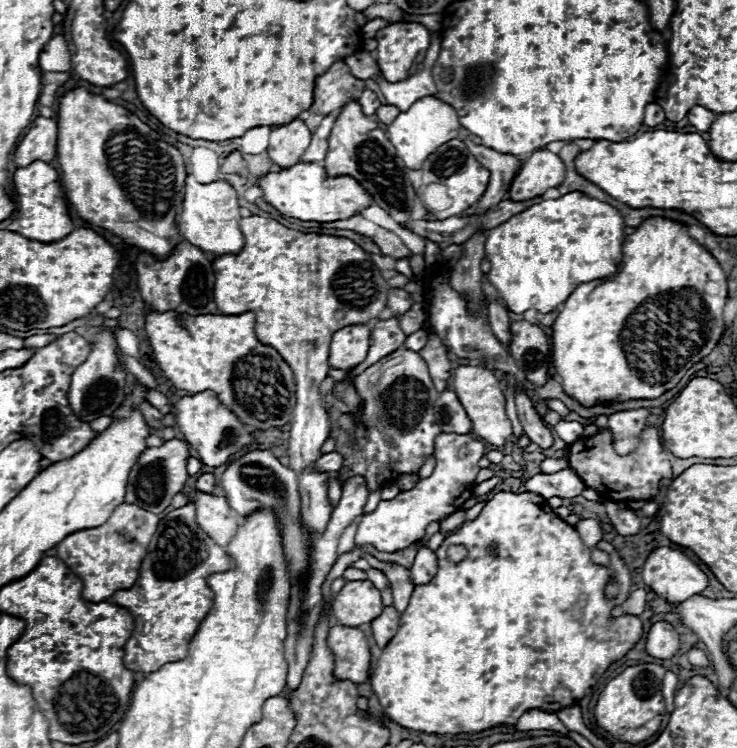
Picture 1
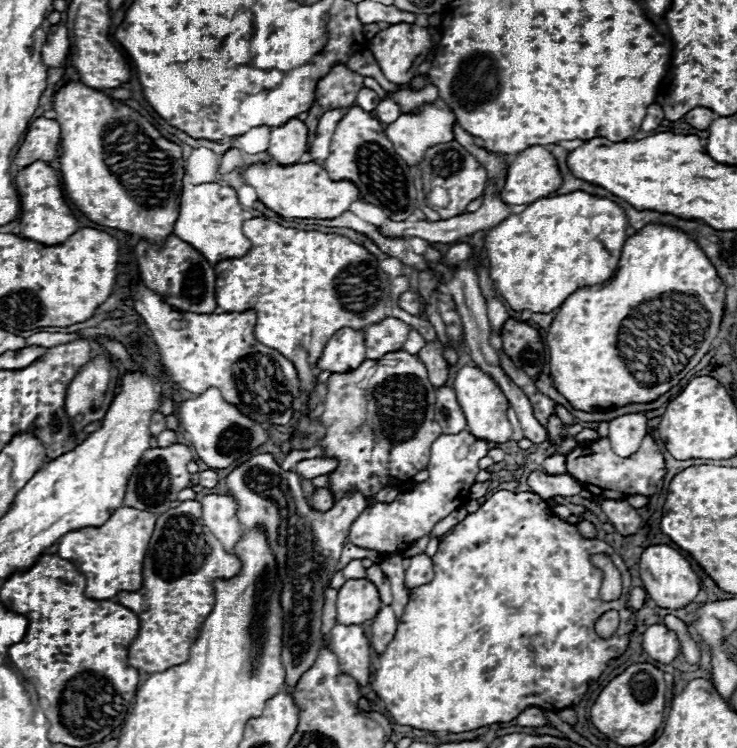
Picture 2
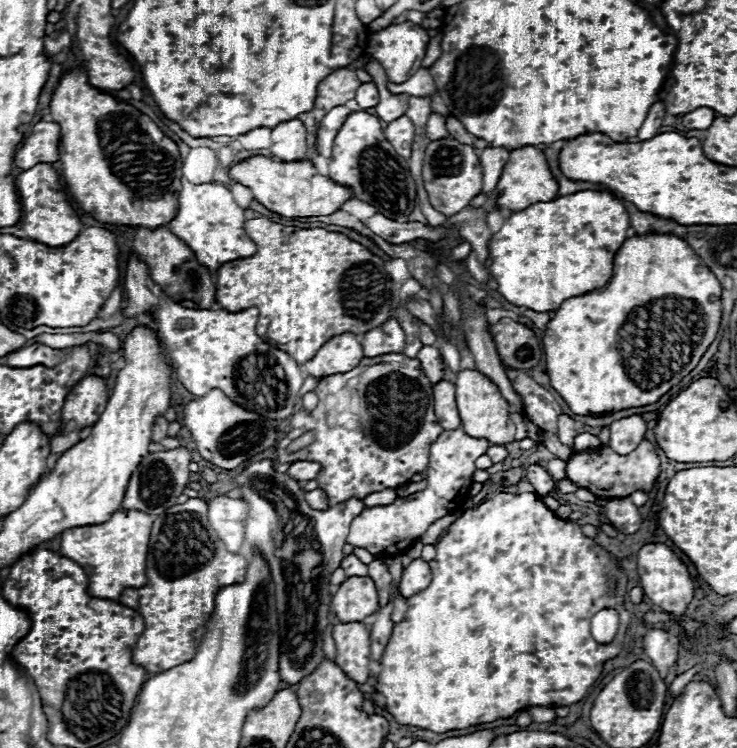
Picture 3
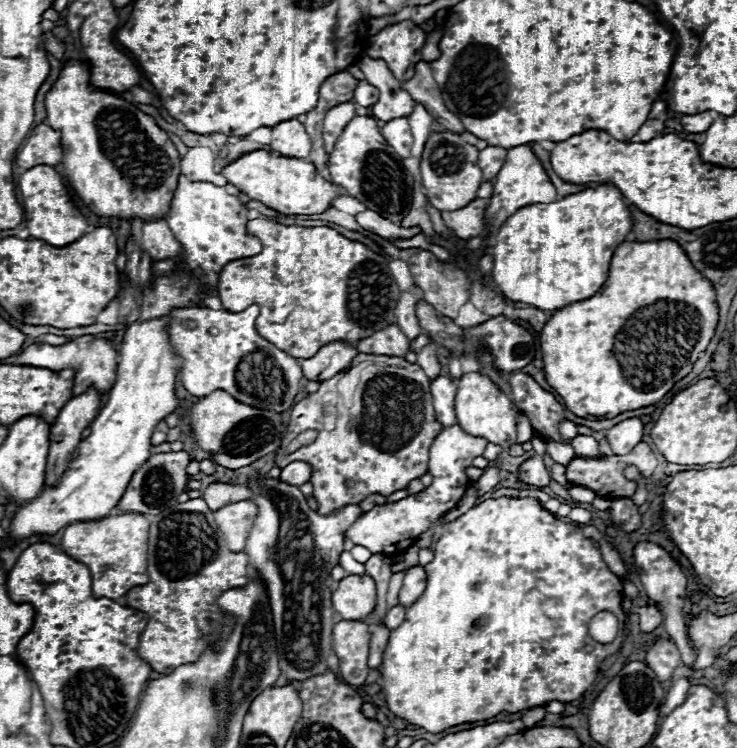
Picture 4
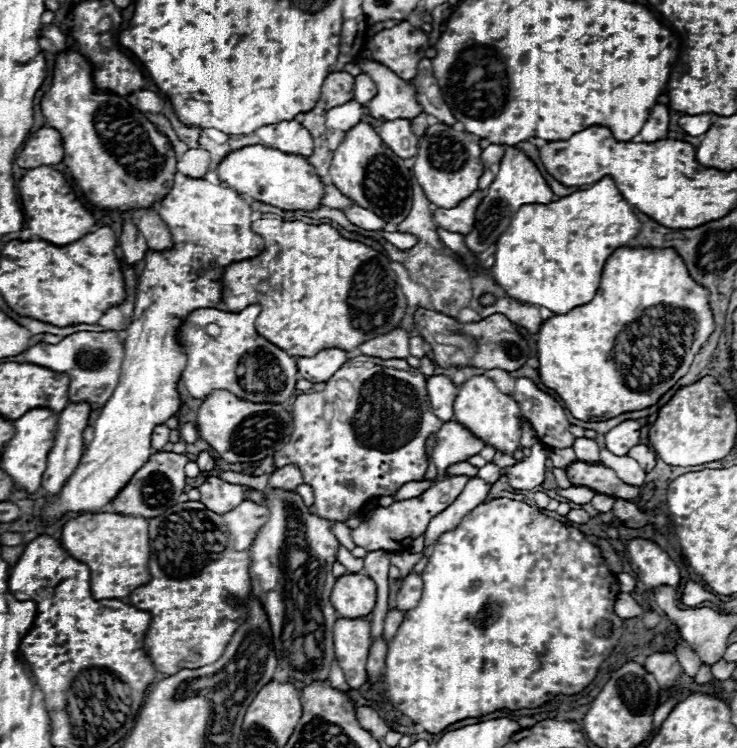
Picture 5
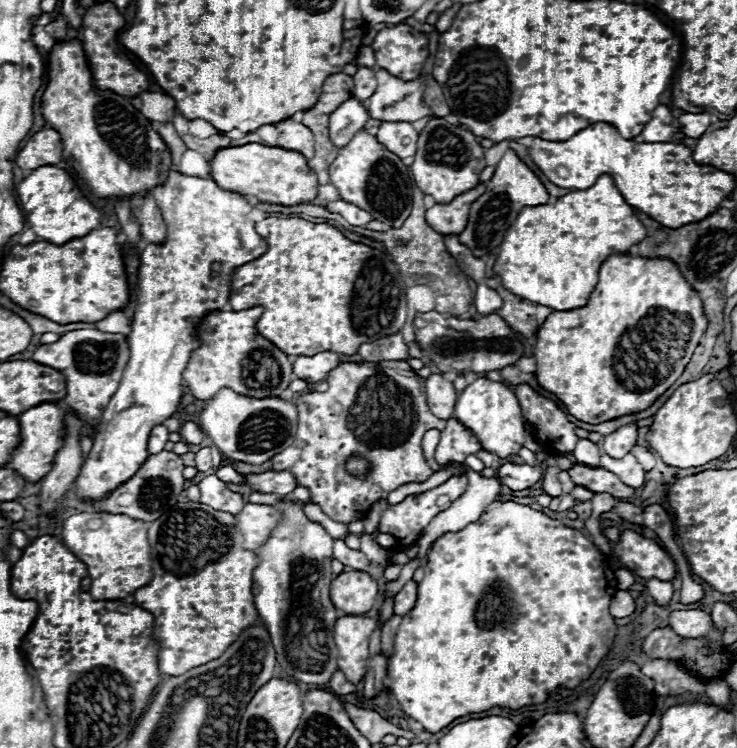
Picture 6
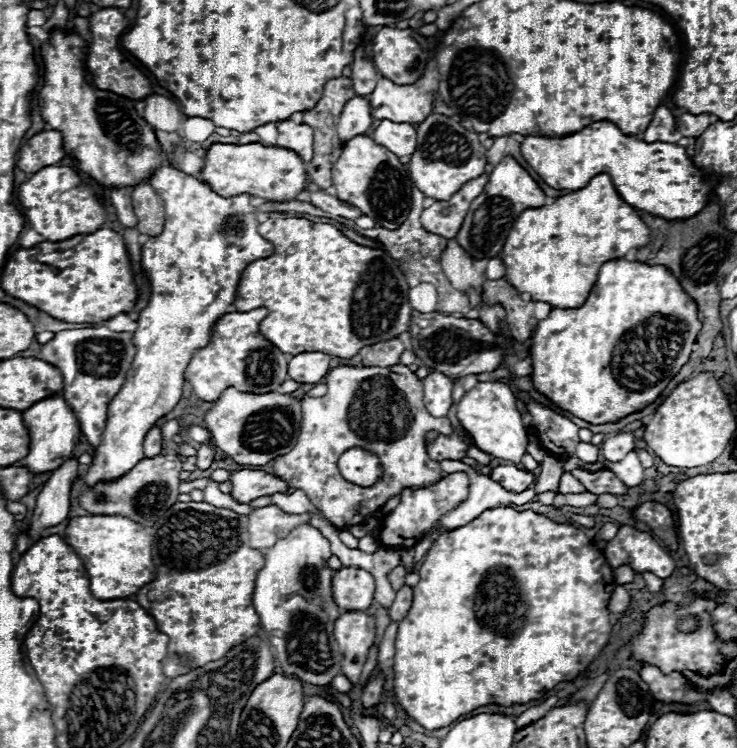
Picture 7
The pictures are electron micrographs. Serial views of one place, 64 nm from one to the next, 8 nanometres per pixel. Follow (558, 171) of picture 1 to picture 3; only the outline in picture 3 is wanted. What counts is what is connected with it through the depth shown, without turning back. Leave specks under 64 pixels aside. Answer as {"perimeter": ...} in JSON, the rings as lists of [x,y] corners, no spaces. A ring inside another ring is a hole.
{"perimeter":[[[524,146],[522,150],[512,150],[510,152],[510,160],[504,166],[502,178],[496,186],[498,192],[498,208],[500,210],[522,210],[534,202],[548,202],[558,194],[558,182],[550,172],[548,166],[548,158],[544,156],[544,152],[536,146]]]}

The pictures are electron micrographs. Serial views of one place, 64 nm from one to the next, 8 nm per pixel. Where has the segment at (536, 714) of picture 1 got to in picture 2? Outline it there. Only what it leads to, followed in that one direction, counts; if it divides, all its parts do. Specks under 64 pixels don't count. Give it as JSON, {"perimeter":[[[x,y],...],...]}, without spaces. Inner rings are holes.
{"perimeter":[[[528,708],[528,710],[524,710],[522,714],[520,714],[520,718],[518,718],[518,724],[520,726],[550,726],[550,722],[548,722],[548,718],[542,714],[542,710],[538,710],[538,708]]]}

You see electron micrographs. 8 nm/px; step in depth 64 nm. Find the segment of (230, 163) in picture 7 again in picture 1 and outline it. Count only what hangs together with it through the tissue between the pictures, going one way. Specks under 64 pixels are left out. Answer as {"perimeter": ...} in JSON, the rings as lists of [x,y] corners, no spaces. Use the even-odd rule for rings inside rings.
{"perimeter":[[[296,164],[292,168],[280,170],[278,174],[270,172],[258,180],[258,186],[264,190],[264,198],[272,204],[280,214],[298,218],[304,222],[334,222],[356,216],[360,210],[368,208],[374,198],[360,186],[356,178],[338,176],[330,178],[320,164]]]}

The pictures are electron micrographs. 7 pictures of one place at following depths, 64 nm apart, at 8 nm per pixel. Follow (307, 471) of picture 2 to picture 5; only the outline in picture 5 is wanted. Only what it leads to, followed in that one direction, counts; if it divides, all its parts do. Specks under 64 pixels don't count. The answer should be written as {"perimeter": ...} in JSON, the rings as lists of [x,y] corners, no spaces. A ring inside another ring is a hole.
{"perimeter":[[[294,464],[278,468],[272,476],[270,476],[270,486],[274,488],[284,488],[284,490],[296,490],[302,484],[302,470]]]}

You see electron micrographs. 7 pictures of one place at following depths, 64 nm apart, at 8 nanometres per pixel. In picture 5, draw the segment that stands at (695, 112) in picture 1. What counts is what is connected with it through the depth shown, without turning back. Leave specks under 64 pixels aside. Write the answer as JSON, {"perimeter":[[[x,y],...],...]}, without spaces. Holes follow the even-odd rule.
{"perimeter":[[[714,113],[696,114],[696,116],[682,116],[678,124],[684,128],[686,134],[690,136],[700,136],[704,134],[710,126],[717,120],[718,116]]]}

